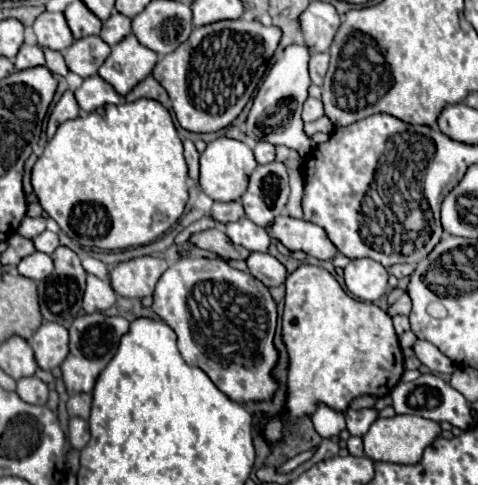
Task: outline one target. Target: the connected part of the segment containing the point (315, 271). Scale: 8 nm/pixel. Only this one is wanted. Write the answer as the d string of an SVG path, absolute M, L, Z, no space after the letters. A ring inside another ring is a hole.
M298 266L292 274L286 276L286 296L282 312L282 340L288 350L288 390L284 412L276 416L254 414L254 428L264 436L266 442L276 444L282 440L282 428L286 422L312 416L318 404L326 404L332 410L344 412L348 404L358 396L386 396L400 380L404 372L404 356L392 326L392 318L372 302L360 302L348 296L338 280L320 266Z

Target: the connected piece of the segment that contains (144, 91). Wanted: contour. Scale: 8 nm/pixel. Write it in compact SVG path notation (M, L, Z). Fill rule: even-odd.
M148 76L146 80L142 80L142 82L134 88L134 90L126 96L126 102L134 102L134 100L138 100L138 98L152 98L152 100L164 104L166 108L170 108L170 98L168 98L166 90L164 90L152 76Z

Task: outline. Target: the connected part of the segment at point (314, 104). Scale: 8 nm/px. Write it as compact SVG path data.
M308 98L304 102L304 110L302 110L302 120L304 122L312 122L312 120L318 120L320 116L324 116L324 106L318 98Z

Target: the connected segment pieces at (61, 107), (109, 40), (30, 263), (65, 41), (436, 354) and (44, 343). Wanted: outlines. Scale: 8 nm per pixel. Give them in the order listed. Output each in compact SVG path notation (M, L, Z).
M64 92L64 96L60 98L60 102L54 106L54 110L50 112L50 118L48 118L48 138L54 136L56 128L66 122L66 120L72 120L72 118L78 118L80 114L80 108L78 108L78 102L74 98L72 92Z
M114 12L114 14L102 24L100 38L102 38L108 46L114 46L114 44L118 44L124 36L128 36L130 32L132 32L130 18L126 18L126 16L120 14L120 12Z
M34 252L34 254L20 260L18 272L26 278L36 280L36 282L45 280L52 273L52 258L44 252Z
M42 12L34 22L34 34L40 46L48 46L52 50L64 50L74 42L62 12Z
M416 340L414 344L416 358L430 368L430 372L440 372L440 374L452 374L454 372L454 362L446 358L434 344L426 340Z
M44 322L30 338L30 346L42 370L56 370L68 356L68 330L60 324Z

